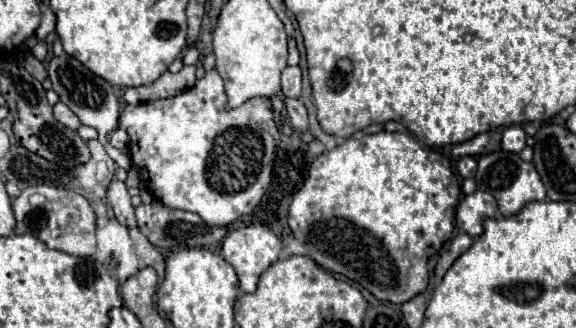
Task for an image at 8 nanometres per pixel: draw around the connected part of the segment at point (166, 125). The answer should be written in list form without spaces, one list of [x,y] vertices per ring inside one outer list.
[[[211,70],[211,72],[207,72],[201,80],[197,80],[197,84],[195,84],[193,88],[189,88],[189,90],[183,92],[183,94],[177,94],[177,96],[165,98],[165,100],[147,102],[147,104],[137,104],[137,106],[127,104],[125,110],[121,112],[121,118],[119,118],[121,128],[125,128],[127,134],[129,134],[129,156],[131,156],[131,160],[133,160],[133,168],[141,174],[143,182],[149,186],[149,190],[153,192],[153,196],[155,196],[159,202],[163,202],[167,208],[173,208],[173,210],[189,210],[189,212],[199,214],[199,216],[203,218],[203,222],[209,224],[209,226],[229,226],[229,224],[235,222],[237,218],[241,218],[241,216],[245,216],[245,214],[251,214],[251,212],[253,212],[253,208],[261,202],[261,198],[263,198],[263,194],[265,194],[265,190],[267,190],[267,186],[269,186],[269,182],[271,182],[273,158],[275,158],[275,140],[273,140],[273,136],[269,134],[267,126],[259,122],[261,118],[271,118],[271,114],[273,114],[269,100],[267,100],[267,98],[251,98],[251,100],[247,100],[243,106],[239,106],[239,108],[235,108],[235,110],[231,110],[231,112],[225,110],[225,102],[227,102],[227,96],[225,96],[225,90],[223,90],[223,80],[221,80],[221,76],[219,76],[215,70]]]

